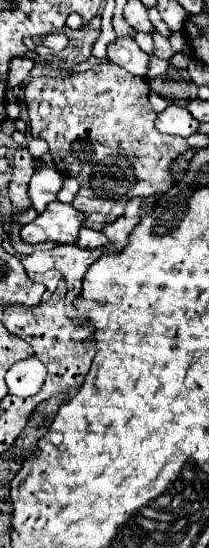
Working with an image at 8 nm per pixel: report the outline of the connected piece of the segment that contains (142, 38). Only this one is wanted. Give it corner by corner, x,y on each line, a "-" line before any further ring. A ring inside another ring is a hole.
137,32
134,39
137,42
138,46
141,48
141,50
146,52
147,54
153,54
155,46
153,46
153,38
151,34

